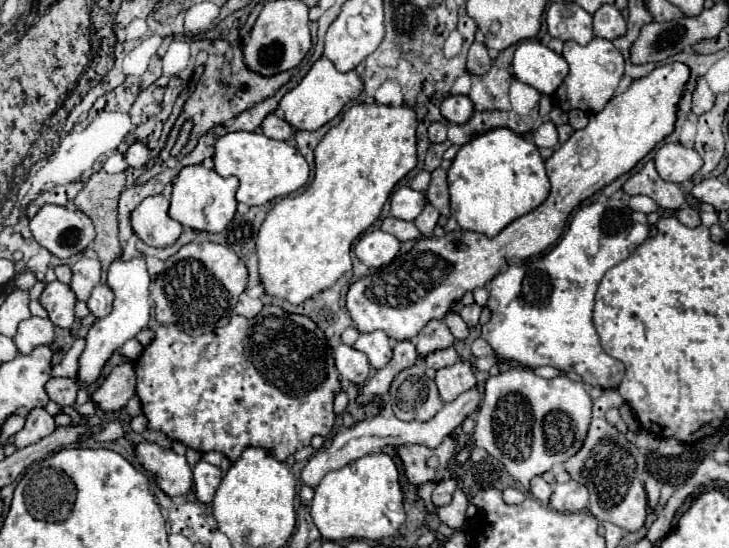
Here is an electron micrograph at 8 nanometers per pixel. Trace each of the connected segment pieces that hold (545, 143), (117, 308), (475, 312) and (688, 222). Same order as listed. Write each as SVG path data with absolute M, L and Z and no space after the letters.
M545 122L539 126L539 130L533 134L533 142L539 148L553 148L557 144L557 130L553 122Z
M135 256L131 260L117 258L109 266L107 284L115 294L113 310L111 310L109 316L99 318L89 328L89 334L85 336L87 346L85 346L83 354L79 356L79 370L77 370L77 380L83 382L83 384L95 384L99 380L99 376L101 376L103 366L113 356L113 352L117 352L127 340L135 338L149 322L149 308L151 308L149 306L149 284L151 284L151 278L147 274L143 256Z
M471 304L471 306L465 306L461 312L461 318L465 320L465 324L469 326L469 328L473 328L473 326L477 326L479 324L479 316L481 316L481 306L477 306L477 304Z
M683 206L681 210L675 212L675 216L689 228L697 228L701 226L701 218L699 218L699 212L695 208L689 208L689 206Z

